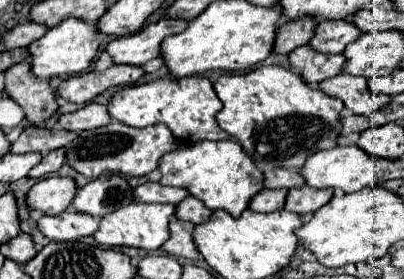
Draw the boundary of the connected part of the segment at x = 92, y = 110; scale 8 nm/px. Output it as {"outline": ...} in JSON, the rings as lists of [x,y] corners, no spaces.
{"outline":[[[93,102],[71,114],[61,114],[57,120],[57,126],[63,130],[81,132],[81,130],[89,130],[89,128],[101,128],[109,122],[111,122],[111,116],[107,116],[107,106]]]}

